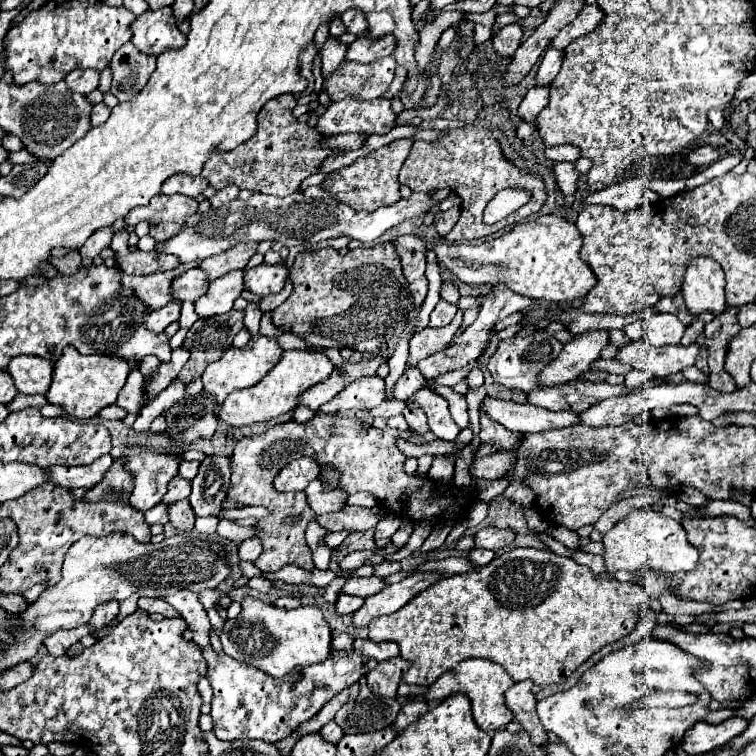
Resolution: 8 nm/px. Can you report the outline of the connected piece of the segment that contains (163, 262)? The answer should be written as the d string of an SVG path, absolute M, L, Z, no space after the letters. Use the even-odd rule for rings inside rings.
M115 232L111 246L113 250L113 258L117 262L117 268L123 270L125 274L153 274L153 272L165 272L165 270L173 270L179 262L177 258L173 258L171 254L163 254L163 252L143 252L143 250L129 250L127 246L127 232Z

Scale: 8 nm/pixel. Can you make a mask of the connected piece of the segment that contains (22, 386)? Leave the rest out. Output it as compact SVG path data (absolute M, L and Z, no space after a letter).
M15 356L7 372L21 394L45 394L53 374L53 362L39 356Z

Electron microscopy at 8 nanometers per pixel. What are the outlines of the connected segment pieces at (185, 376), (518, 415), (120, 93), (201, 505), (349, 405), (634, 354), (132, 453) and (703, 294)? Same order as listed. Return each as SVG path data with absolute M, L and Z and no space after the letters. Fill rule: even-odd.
M231 310L229 314L221 314L217 318L209 320L197 320L185 338L185 348L191 352L189 362L181 368L181 374L177 376L185 384L189 384L193 378L201 376L205 366L209 362L215 362L225 350L225 346L233 344L235 334L243 328L243 312Z
M485 398L481 404L481 410L485 410L495 422L503 424L511 432L545 432L553 428L567 428L577 426L579 414L563 410L563 412L551 412L545 408L529 406L529 404L515 404L515 402L503 402L495 398Z
M131 42L123 44L111 60L111 94L125 102L141 92L155 70L155 56L139 52Z
M207 456L197 476L193 478L193 490L189 494L189 504L195 516L217 516L221 514L221 504L229 490L229 458Z
M379 376L359 378L357 382L345 386L341 394L321 406L323 414L341 414L347 410L371 410L379 406L385 398L385 382Z
M629 342L627 346L619 348L617 360L629 364L631 368L639 368L645 372L651 372L659 378L671 376L675 372L681 372L687 366L693 366L699 354L699 344L693 342L689 346L675 344L675 346L645 346L645 342Z
M131 448L125 458L127 470L135 476L129 504L139 512L147 512L165 496L169 478L177 474L181 458L163 452L145 452L143 448Z
M693 258L683 274L681 294L691 314L725 310L725 278L721 266L711 258Z

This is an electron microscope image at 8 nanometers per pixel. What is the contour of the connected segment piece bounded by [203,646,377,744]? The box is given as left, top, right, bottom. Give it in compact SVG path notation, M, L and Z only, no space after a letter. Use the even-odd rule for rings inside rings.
M211 646L203 648L203 658L207 662L207 678L213 688L211 718L215 724L215 736L221 740L257 738L271 744L291 736L303 722L311 720L325 702L377 666L375 660L359 654L357 650L331 650L325 662L295 668L295 674L287 674L285 678L273 678L251 664L229 658L223 652L215 652Z

